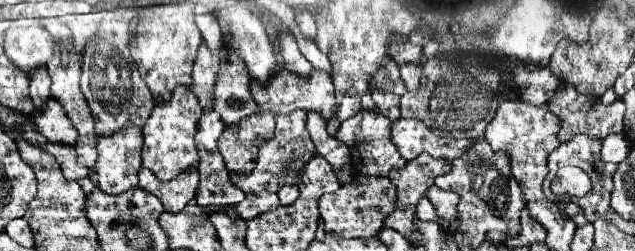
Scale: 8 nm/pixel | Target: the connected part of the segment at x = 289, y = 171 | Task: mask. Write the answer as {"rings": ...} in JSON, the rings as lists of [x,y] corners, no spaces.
{"rings":[[[295,111],[295,113],[289,113],[287,117],[277,117],[275,137],[261,147],[255,171],[249,175],[230,173],[231,181],[235,185],[239,185],[239,189],[245,193],[245,199],[241,203],[233,205],[237,215],[241,219],[253,219],[253,217],[259,217],[271,209],[277,209],[279,207],[279,199],[277,199],[279,187],[295,185],[299,171],[303,169],[303,163],[307,163],[313,155],[315,155],[315,145],[309,139],[309,133],[305,129],[305,113]]]}

